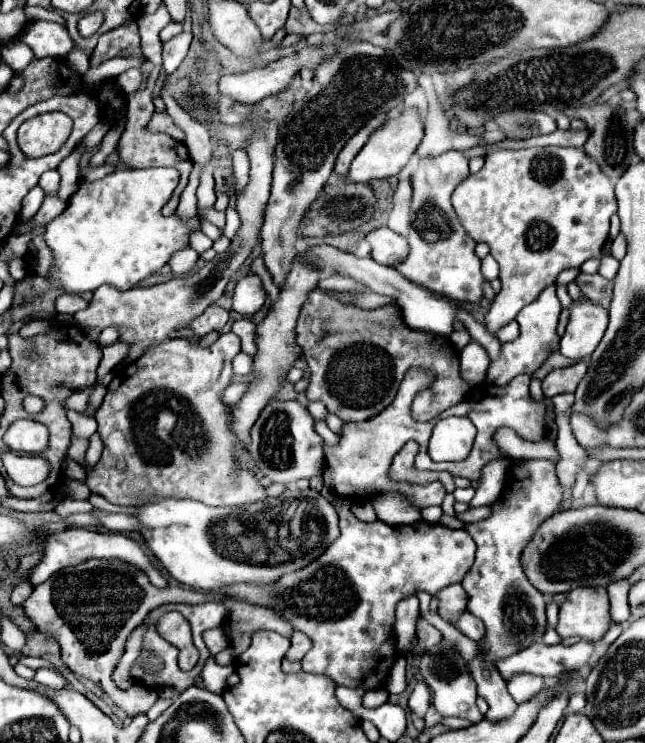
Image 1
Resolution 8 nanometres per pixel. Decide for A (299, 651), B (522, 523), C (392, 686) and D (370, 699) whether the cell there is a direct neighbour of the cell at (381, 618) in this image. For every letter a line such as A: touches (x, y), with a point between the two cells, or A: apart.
A: touches (308, 637)
B: touches (470, 537)
C: touches (390, 669)
D: touches (375, 688)

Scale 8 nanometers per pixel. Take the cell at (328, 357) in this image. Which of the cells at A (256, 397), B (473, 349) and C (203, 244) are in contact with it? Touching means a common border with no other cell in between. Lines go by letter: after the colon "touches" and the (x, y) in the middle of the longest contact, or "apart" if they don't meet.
A: touches (298, 318)
B: touches (459, 371)
C: apart

